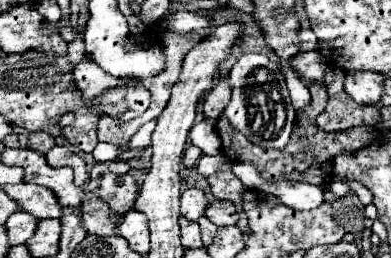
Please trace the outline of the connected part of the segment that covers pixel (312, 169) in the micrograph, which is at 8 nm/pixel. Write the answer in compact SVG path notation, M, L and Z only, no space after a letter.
M313 81L309 83L309 91L311 91L311 103L297 113L297 121L293 127L293 135L289 145L281 151L281 149L263 149L253 145L251 141L247 141L231 123L225 115L219 117L217 121L217 131L221 137L221 149L225 155L229 155L229 159L233 161L249 161L253 165L259 167L261 175L265 179L291 179L291 181L309 181L313 185L321 185L321 183L330 182L333 175L333 160L341 151L351 151L351 149L361 149L369 143L373 143L375 139L375 129L367 127L367 125L359 125L359 127L351 127L345 131L323 131L317 127L315 119L317 115L323 113L325 105L327 105L327 89L325 85Z

